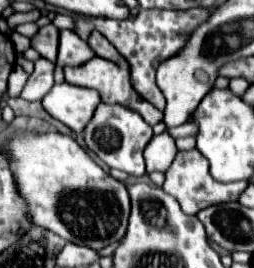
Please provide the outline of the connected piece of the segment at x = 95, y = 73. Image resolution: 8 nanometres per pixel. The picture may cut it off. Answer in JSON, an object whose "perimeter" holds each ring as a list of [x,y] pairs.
{"perimeter":[[[93,30],[91,36],[89,36],[89,40],[87,40],[87,44],[89,44],[91,50],[95,52],[95,56],[93,56],[91,60],[87,60],[85,64],[81,64],[81,66],[63,68],[65,80],[67,80],[69,84],[75,84],[75,86],[85,86],[85,88],[97,90],[99,96],[101,96],[101,100],[107,100],[109,104],[123,104],[123,106],[127,106],[127,108],[135,108],[135,110],[143,116],[143,120],[145,120],[147,124],[151,124],[151,126],[155,126],[157,122],[161,122],[161,120],[163,120],[163,112],[157,110],[157,108],[155,108],[153,104],[149,104],[147,100],[143,100],[143,98],[133,90],[133,86],[131,86],[131,82],[129,82],[129,64],[127,64],[127,60],[123,60],[123,56],[119,56],[119,52],[109,44],[109,40],[103,38],[97,30]]]}

